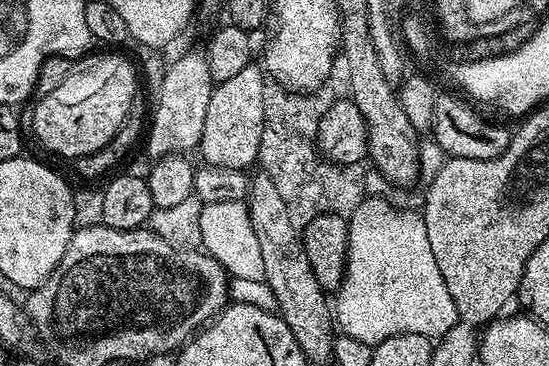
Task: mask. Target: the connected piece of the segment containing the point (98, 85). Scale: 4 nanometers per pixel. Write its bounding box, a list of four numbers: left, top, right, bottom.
[31,58,137,160]

